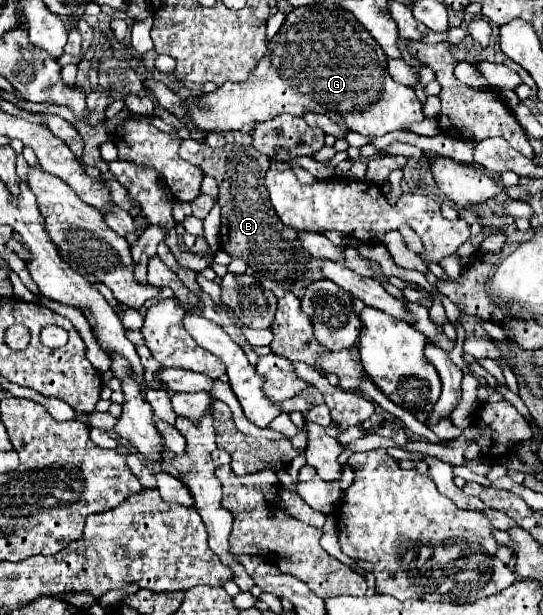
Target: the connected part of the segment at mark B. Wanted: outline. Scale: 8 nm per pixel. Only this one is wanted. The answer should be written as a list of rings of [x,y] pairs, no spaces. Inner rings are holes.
[[[184,139],[180,145],[180,157],[194,163],[202,169],[204,175],[212,175],[218,181],[220,193],[218,203],[222,209],[220,225],[220,249],[226,251],[232,259],[242,259],[248,263],[248,269],[260,281],[276,283],[296,283],[306,277],[308,261],[312,259],[308,251],[300,245],[300,231],[286,227],[272,209],[268,201],[268,191],[264,185],[264,175],[270,169],[270,159],[256,151],[252,145],[226,143],[224,147],[212,149],[206,143],[194,139]]]

